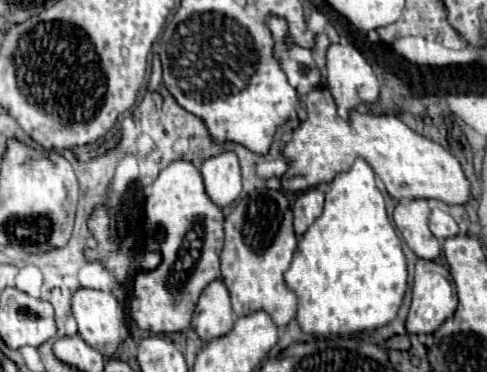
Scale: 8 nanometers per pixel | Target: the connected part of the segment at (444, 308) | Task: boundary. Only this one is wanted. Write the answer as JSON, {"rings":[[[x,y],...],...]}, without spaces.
{"rings":[[[419,258],[415,264],[415,282],[413,282],[413,302],[407,316],[407,332],[411,334],[431,334],[435,332],[457,308],[457,294],[449,276],[449,270],[435,262]]]}

